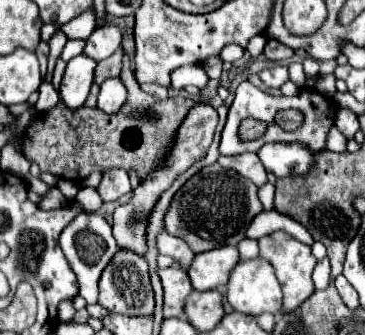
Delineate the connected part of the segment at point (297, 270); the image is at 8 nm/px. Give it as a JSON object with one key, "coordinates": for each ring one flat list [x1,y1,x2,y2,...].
{"coordinates":[[282,230,272,232,272,234,264,236,264,238,260,238,258,242,260,242,260,256,266,258,274,266,276,278,278,278,278,282,282,286,282,292,284,292,282,312,284,310,294,310,298,304,302,304,314,292,314,284,312,284,310,276,312,276,312,270,316,266,316,258,312,256,310,246,298,242,296,238,292,238,290,234,282,232]]}

